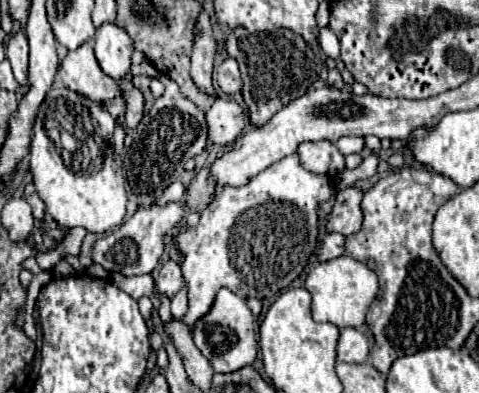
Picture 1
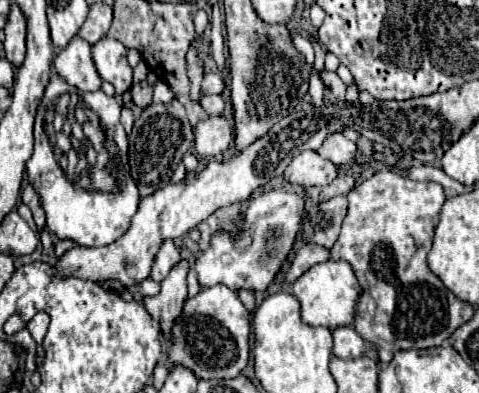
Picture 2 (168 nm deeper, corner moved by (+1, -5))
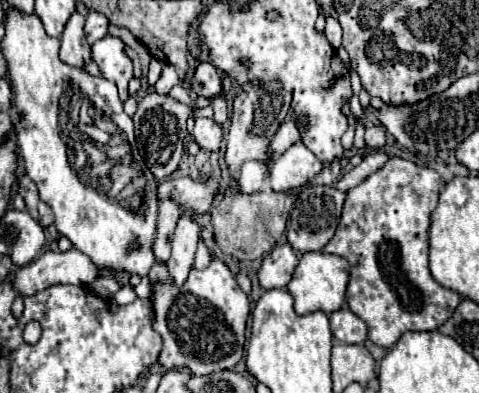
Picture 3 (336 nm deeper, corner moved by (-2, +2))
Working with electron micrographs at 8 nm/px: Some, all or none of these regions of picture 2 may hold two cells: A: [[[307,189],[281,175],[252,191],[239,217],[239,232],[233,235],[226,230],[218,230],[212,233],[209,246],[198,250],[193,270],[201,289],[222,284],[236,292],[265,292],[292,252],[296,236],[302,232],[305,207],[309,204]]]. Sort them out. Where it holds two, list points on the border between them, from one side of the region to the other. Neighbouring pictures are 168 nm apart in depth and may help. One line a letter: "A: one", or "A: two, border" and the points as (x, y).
A: one

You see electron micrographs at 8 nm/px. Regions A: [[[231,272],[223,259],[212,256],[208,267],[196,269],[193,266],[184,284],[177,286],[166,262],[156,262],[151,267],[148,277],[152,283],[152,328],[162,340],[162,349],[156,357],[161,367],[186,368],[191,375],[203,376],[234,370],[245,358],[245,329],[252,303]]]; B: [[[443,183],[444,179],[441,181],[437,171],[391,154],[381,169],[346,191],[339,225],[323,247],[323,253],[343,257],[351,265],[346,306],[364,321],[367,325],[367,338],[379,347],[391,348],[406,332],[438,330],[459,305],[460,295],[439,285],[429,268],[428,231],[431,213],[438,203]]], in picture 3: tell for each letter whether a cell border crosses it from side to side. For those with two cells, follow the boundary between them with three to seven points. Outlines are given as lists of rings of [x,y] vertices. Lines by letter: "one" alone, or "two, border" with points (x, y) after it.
A: one
B: one

